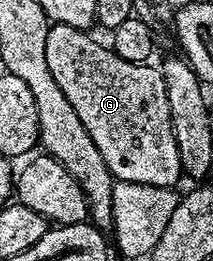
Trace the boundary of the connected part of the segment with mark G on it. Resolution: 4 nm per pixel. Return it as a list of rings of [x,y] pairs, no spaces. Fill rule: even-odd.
[[[66,24],[49,25],[46,64],[50,64],[50,72],[54,72],[58,88],[62,88],[66,100],[74,104],[78,120],[82,120],[86,132],[90,132],[90,140],[94,140],[98,152],[102,152],[102,160],[106,160],[116,182],[175,187],[176,181],[182,178],[182,171],[178,144],[174,140],[174,128],[170,120],[170,104],[166,101],[166,84],[159,69],[152,64],[122,60],[122,56],[114,53],[105,43],[103,46],[95,42],[92,36],[91,33],[70,28]]]

